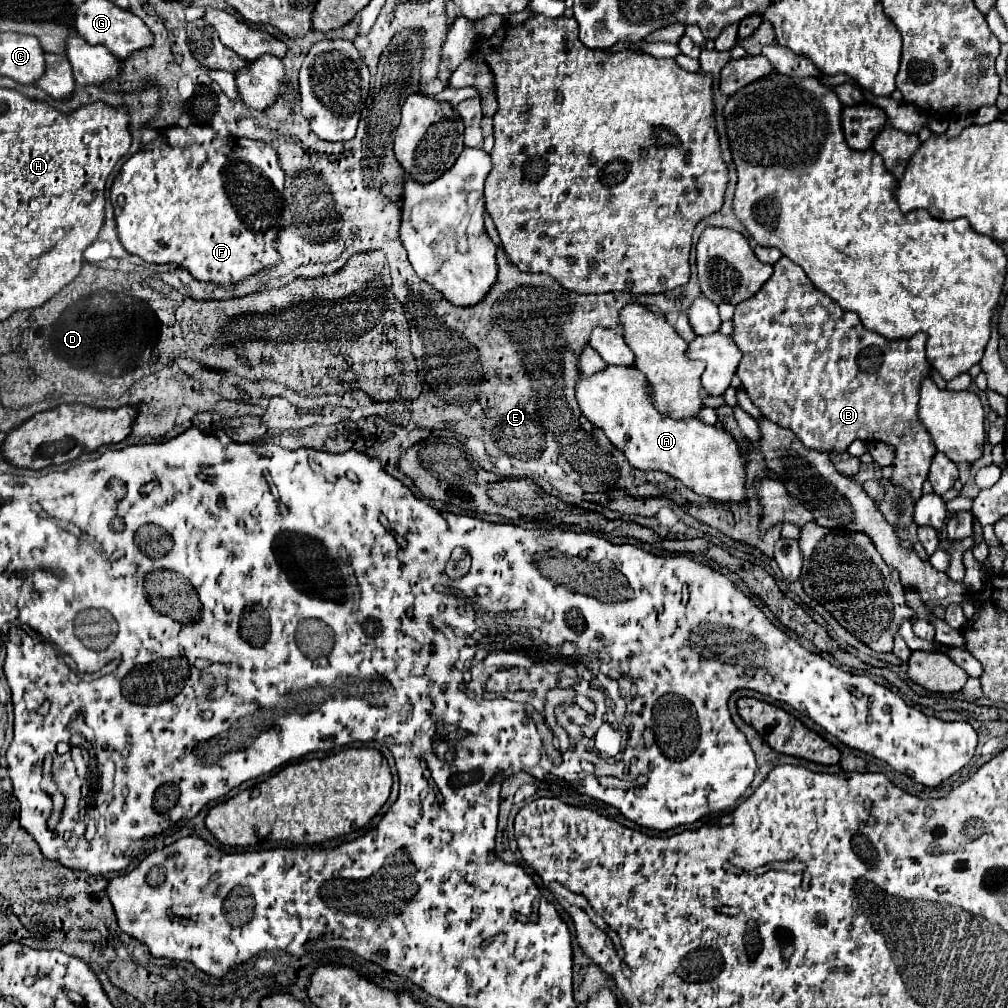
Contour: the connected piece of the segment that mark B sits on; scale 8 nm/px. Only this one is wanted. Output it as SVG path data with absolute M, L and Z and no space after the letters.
M781 257L773 269L771 279L761 287L761 291L739 303L731 319L731 339L743 353L737 377L741 379L753 405L779 427L791 429L805 447L815 451L845 451L855 439L893 445L895 473L891 479L901 483L917 501L921 497L921 485L929 473L931 457L935 455L935 447L917 419L919 383L929 371L929 363L925 359L927 335L919 333L911 339L889 341L865 329L855 313L843 311L827 295L815 289L805 271L791 259Z

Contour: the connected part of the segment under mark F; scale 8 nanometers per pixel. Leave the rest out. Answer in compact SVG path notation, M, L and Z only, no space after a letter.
M189 125L189 127L167 127L159 131L159 139L145 145L143 151L135 153L129 161L125 161L125 165L121 167L121 173L117 175L113 189L111 189L111 203L115 207L115 221L117 221L117 233L119 239L123 243L123 247L141 257L143 261L149 263L173 263L179 267L185 267L189 271L189 275L197 281L203 283L213 283L217 287L227 287L227 285L237 285L243 279L255 275L257 271L269 267L269 265L277 265L281 263L281 255L275 249L275 241L283 229L281 225L281 217L285 211L285 201L283 201L283 185L285 185L285 171L283 167L279 167L279 157L275 153L275 149L271 149L269 145L261 143L261 141L253 141L253 139L245 139L245 137L221 137L219 133L215 133L211 127L199 127L199 125Z

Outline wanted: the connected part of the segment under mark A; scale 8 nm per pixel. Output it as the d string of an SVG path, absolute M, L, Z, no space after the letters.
M607 365L593 375L579 373L575 397L587 421L599 427L635 469L663 471L697 495L717 501L741 503L745 499L745 467L735 439L721 427L707 425L699 419L671 419L647 405L645 377L635 367Z

